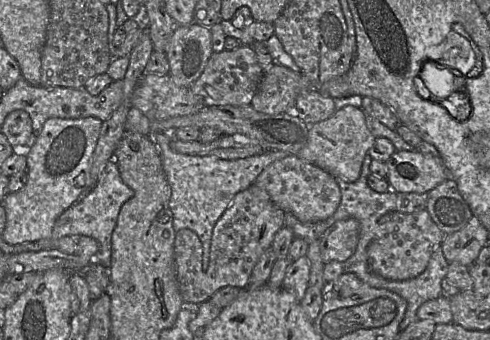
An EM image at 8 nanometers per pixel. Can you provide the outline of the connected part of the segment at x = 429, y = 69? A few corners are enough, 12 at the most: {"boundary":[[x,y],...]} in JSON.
{"boundary":[[426,61],[420,79],[435,100],[451,100],[457,74]]}

